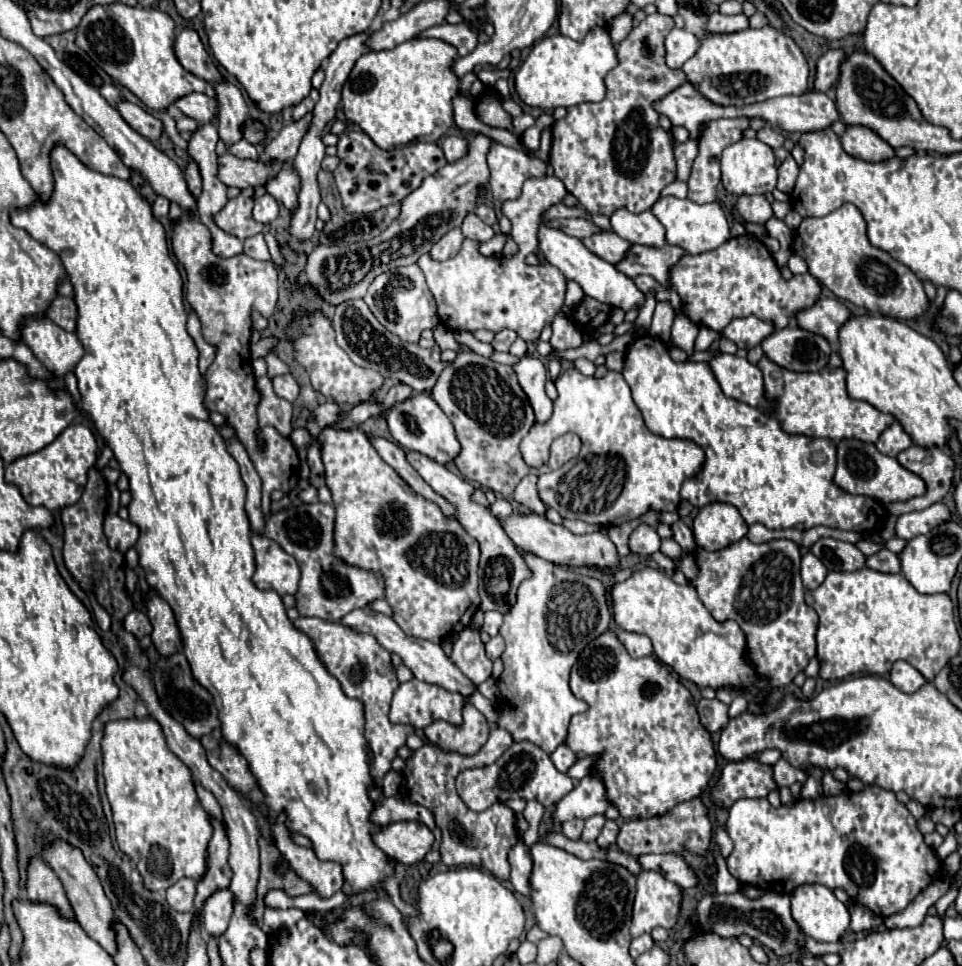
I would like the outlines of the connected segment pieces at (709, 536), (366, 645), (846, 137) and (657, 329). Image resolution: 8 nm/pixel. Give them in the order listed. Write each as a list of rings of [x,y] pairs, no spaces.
[[[710,503],[694,517],[692,531],[700,549],[718,551],[738,543],[748,533],[748,525],[734,505]]]
[[[298,617],[294,621],[294,627],[312,639],[314,649],[318,651],[322,663],[340,681],[342,691],[348,697],[356,697],[364,703],[366,739],[368,739],[368,745],[370,745],[372,757],[374,757],[370,773],[372,773],[374,781],[380,781],[390,771],[390,763],[396,757],[398,747],[402,747],[406,743],[406,737],[410,733],[414,733],[414,729],[410,729],[410,725],[394,725],[388,719],[392,693],[400,685],[396,679],[396,671],[390,663],[390,653],[386,649],[382,649],[370,633],[358,633],[352,627],[346,627],[342,623],[324,621],[318,617]]]
[[[862,125],[846,127],[846,133],[840,137],[840,141],[848,155],[870,161],[870,163],[896,157],[894,149],[886,141],[882,141],[882,137],[878,137],[872,129],[866,129]]]
[[[658,301],[652,317],[652,329],[650,335],[658,337],[662,343],[668,343],[670,339],[670,329],[674,323],[674,309],[668,301]]]

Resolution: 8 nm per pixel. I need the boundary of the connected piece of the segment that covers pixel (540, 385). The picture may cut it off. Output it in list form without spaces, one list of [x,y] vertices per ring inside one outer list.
[[[524,355],[516,365],[512,365],[520,387],[528,395],[528,401],[534,409],[536,423],[546,423],[552,417],[552,401],[544,391],[546,383],[546,367],[538,357]]]

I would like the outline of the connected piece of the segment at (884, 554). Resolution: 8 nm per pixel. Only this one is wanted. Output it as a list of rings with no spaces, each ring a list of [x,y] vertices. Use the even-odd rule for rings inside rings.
[[[882,549],[876,555],[870,555],[866,559],[866,567],[868,565],[870,565],[870,569],[880,571],[880,573],[900,573],[902,571],[898,555],[892,553],[892,551],[888,551],[888,549]]]

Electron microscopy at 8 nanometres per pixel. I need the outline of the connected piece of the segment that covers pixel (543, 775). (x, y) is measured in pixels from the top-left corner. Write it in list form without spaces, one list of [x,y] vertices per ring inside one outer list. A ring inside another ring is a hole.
[[[516,741],[496,763],[482,769],[462,771],[456,779],[456,789],[472,811],[484,811],[498,801],[508,801],[508,797],[522,797],[526,801],[536,799],[544,807],[552,807],[574,789],[574,781],[554,767],[546,751],[530,741]]]

